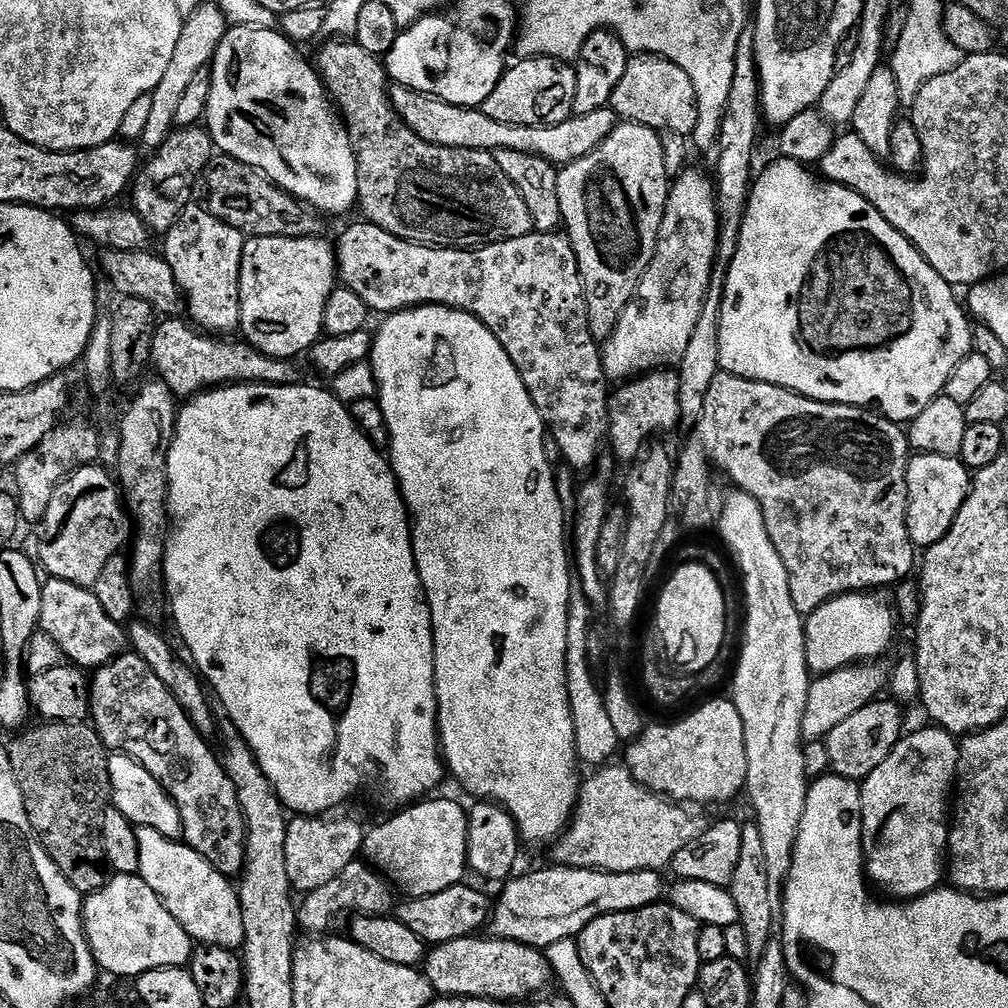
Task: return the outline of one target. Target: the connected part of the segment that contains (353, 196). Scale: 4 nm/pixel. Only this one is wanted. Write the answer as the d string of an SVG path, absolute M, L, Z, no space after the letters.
M229 27L228 32L222 38L218 50L214 54L210 65L212 85L210 86L210 98L208 99L208 111L206 113L206 127L212 136L213 145L223 155L233 156L236 160L255 168L257 172L263 172L273 184L278 185L283 192L288 192L301 204L307 204L309 208L321 213L348 212L355 209L358 204L358 166L354 158L352 143L348 137L348 130L344 121L338 115L326 89L319 71L311 63L308 64L300 57L301 49L293 44L283 32L276 28L241 28Z

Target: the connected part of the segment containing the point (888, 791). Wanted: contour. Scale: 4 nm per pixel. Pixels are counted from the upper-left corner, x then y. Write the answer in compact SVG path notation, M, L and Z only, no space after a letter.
M927 727L901 735L886 762L860 784L866 875L875 887L889 892L884 894L900 900L933 892L946 872L950 793L960 746L945 728Z

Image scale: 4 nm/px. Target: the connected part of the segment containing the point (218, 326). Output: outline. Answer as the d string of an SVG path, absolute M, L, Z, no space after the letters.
M196 202L182 210L178 222L166 234L166 259L184 295L187 319L209 336L224 338L240 327L240 275L245 239L234 226L222 222L222 218L214 218L214 214Z

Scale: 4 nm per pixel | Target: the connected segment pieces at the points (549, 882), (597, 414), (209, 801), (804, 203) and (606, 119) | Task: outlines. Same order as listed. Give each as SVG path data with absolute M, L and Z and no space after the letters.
M551 867L540 868L529 876L517 875L501 887L505 888L501 890L500 897L495 897L490 917L491 935L495 939L518 942L543 950L549 948L553 942L562 942L562 938L579 937L581 930L590 922L594 922L594 918L615 912L629 912L635 908L645 908L657 903L663 897L660 895L663 892L665 895L666 892L666 884L664 888L664 880L660 877L663 875L659 871L600 872L597 868Z
M367 222L359 223L360 224L350 225L349 228L341 234L340 241L335 241L334 251L336 253L336 270L339 283L343 285L343 287L354 290L354 294L358 294L358 298L362 298L362 302L366 302L366 306L373 313L380 312L379 314L391 314L393 312L401 312L404 308L419 308L422 304L437 304L438 306L446 306L454 310L468 312L471 316L477 316L494 334L494 338L498 338L498 342L502 342L506 354L510 358L510 362L514 362L514 366L518 370L518 374L522 378L522 382L526 386L526 390L530 394L530 398L534 402L538 414L545 422L546 431L554 435L555 441L557 441L558 446L561 447L563 463L565 465L568 463L576 472L585 471L584 473L587 473L589 470L595 469L602 455L600 443L605 443L608 430L610 381L604 374L601 345L594 339L592 331L590 330L582 278L578 270L576 255L572 249L571 242L568 241L567 235L561 234L559 231L537 232L533 230L522 238L503 240L497 244L485 244L483 248L475 250L466 248L432 248L428 244L415 244L409 240L398 238L394 234L390 234L386 230L382 230L373 224Z
M125 651L123 656L115 656L109 664L103 664L95 669L90 676L90 720L96 732L102 738L104 747L116 754L132 756L154 778L158 778L166 794L178 806L178 814L182 818L182 840L188 844L210 866L217 868L223 876L236 878L244 871L244 839L246 826L242 806L238 802L236 784L230 782L221 757L212 753L207 739L200 735L190 722L190 718L178 706L174 694L166 690L162 678L142 662L135 652Z
M776 158L776 161L755 177L748 194L748 209L740 227L738 250L728 264L728 277L724 283L724 297L720 311L720 366L723 371L741 376L747 380L757 380L767 384L777 384L791 392L797 392L811 400L821 400L827 404L855 404L857 408L875 406L888 419L901 426L907 425L930 402L943 393L954 366L972 351L972 324L967 311L956 301L953 285L947 284L918 254L918 250L903 234L894 230L886 218L862 194L841 184L832 184L819 175L811 176L805 165Z
M400 82L391 85L390 95L396 115L404 120L406 126L410 126L410 130L414 130L414 134L418 134L418 138L434 146L491 153L496 150L518 150L522 154L534 154L557 166L573 164L578 158L590 154L613 132L618 123L616 112L610 106L593 110L591 114L574 114L566 122L558 122L554 126L514 126L486 118L480 108L454 106L437 96L428 96L424 92L406 88Z

